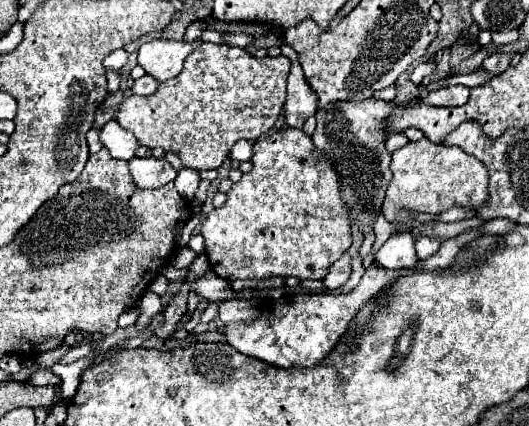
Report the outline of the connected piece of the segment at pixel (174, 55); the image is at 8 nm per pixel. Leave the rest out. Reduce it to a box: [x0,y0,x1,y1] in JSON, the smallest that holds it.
[138,38,200,82]

